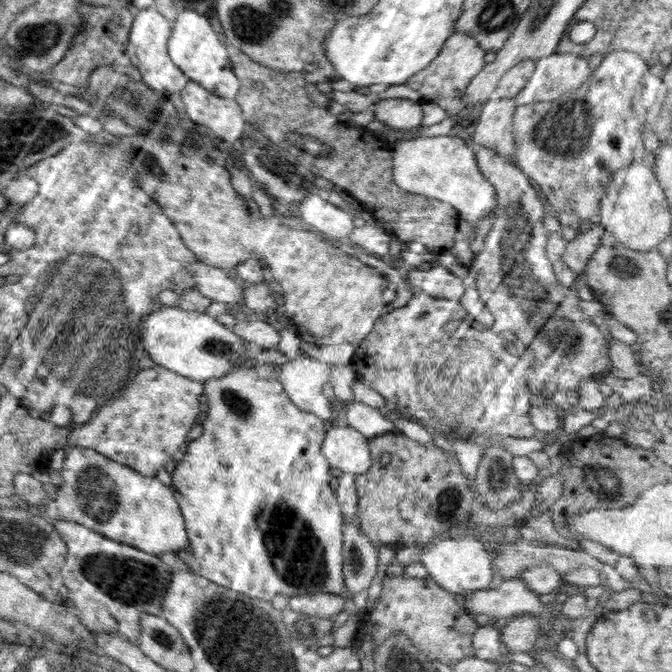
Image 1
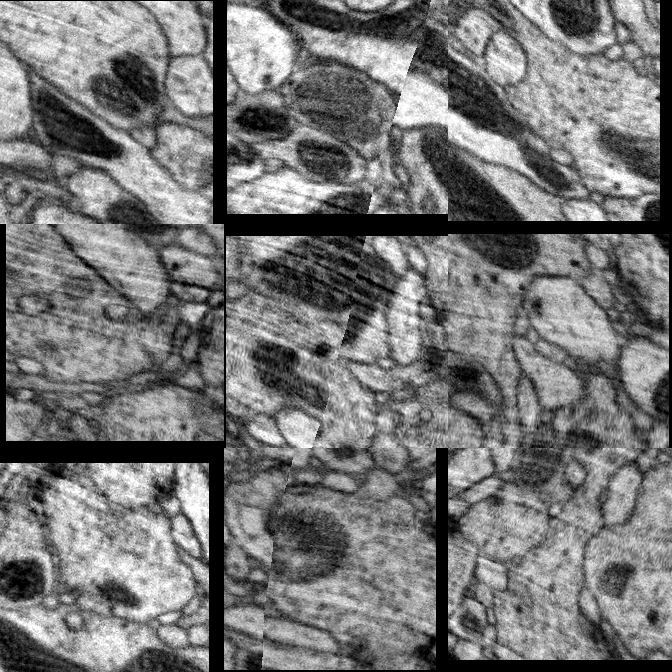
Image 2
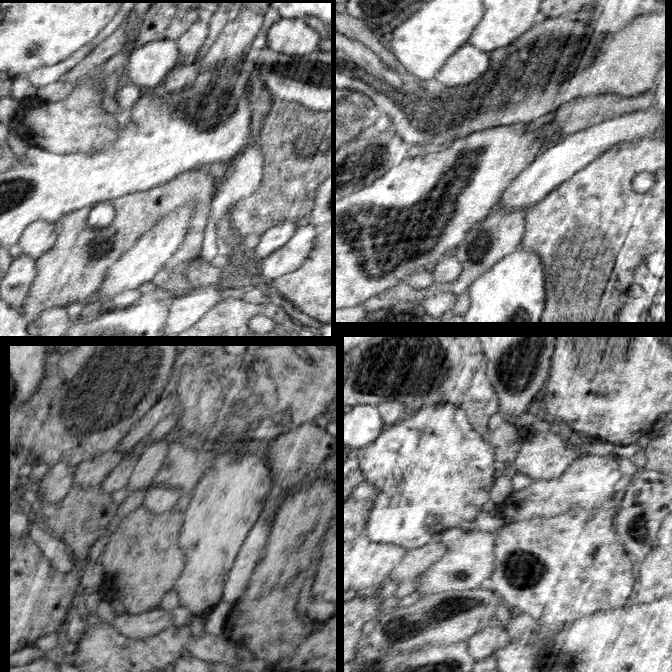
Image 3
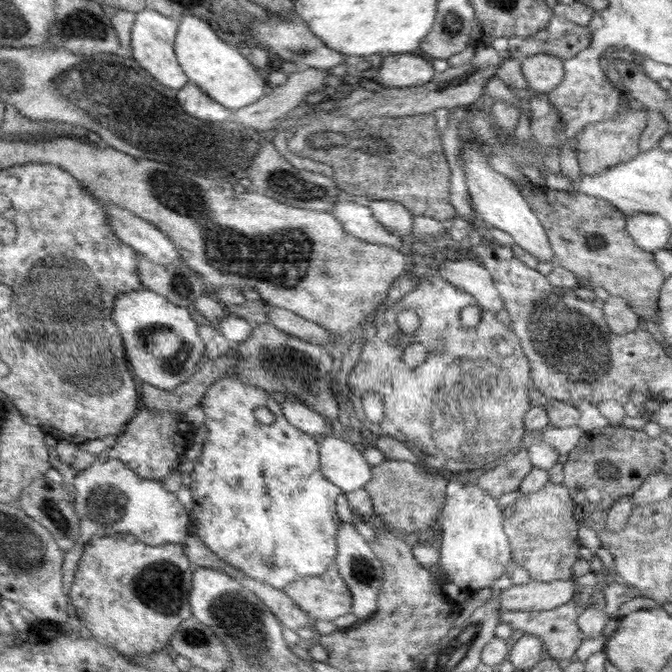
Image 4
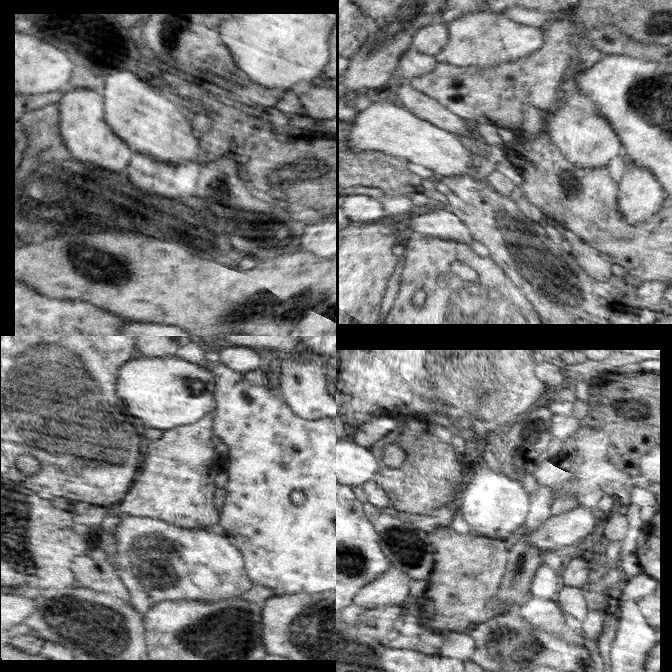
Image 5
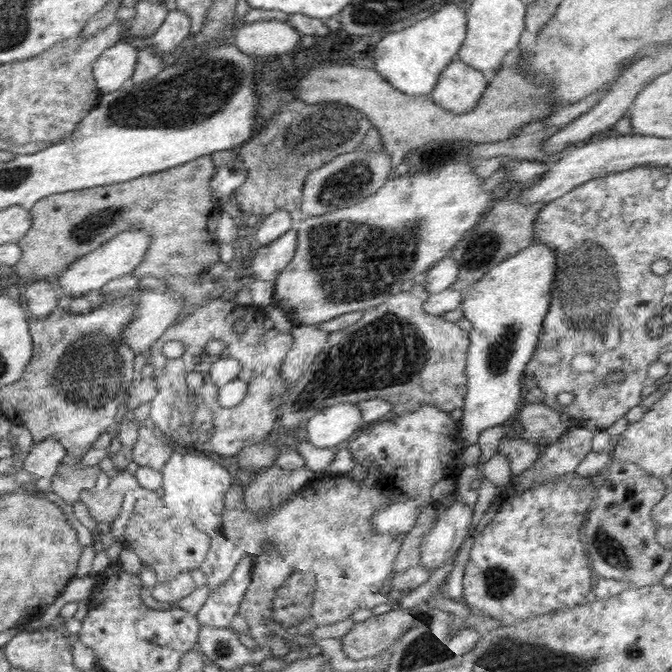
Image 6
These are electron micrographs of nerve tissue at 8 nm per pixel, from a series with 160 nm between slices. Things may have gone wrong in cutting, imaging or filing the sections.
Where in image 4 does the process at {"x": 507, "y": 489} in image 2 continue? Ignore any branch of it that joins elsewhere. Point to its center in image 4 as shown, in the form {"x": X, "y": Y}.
{"x": 539, "y": 529}

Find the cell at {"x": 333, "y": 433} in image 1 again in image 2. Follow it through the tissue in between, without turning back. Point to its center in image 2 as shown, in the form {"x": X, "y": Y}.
{"x": 306, "y": 435}

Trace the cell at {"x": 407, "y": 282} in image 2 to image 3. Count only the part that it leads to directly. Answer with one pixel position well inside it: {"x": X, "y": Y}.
{"x": 293, "y": 255}

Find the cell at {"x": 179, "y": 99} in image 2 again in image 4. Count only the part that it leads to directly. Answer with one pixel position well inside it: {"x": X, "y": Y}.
{"x": 195, "y": 102}

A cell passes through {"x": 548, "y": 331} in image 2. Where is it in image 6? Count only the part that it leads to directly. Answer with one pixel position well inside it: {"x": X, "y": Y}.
{"x": 117, "y": 259}

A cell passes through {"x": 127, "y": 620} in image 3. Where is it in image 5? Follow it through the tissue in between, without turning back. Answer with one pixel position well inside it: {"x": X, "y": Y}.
{"x": 562, "y": 532}

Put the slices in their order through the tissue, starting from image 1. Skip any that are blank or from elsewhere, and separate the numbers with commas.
1, 5, 4, 3, 6, 2

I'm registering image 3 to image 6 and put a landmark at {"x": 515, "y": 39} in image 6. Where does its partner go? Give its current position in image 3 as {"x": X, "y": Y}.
{"x": 528, "y": 17}

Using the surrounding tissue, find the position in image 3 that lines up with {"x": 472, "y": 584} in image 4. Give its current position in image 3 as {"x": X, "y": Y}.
{"x": 204, "y": 604}

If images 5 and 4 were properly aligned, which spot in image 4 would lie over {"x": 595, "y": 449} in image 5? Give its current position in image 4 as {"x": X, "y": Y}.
{"x": 559, "y": 510}

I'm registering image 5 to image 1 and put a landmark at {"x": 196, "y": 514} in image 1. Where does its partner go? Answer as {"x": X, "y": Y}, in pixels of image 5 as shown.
{"x": 253, "y": 548}

